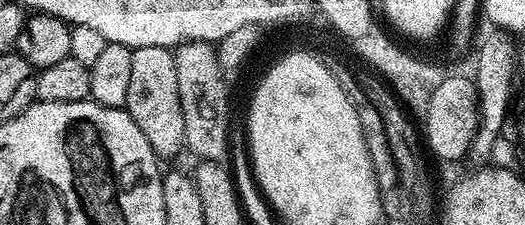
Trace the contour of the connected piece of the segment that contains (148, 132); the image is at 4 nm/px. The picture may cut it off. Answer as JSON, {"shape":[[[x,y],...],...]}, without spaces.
{"shape":[[[159,45],[134,47],[131,53],[131,78],[127,85],[124,111],[139,125],[139,133],[147,137],[147,145],[158,157],[177,155],[185,147],[183,105],[179,101],[179,81],[175,74],[173,51]]]}

